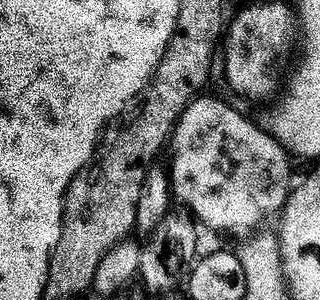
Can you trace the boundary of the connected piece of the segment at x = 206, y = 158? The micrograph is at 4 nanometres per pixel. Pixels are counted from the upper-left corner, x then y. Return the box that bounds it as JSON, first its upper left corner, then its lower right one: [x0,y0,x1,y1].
[168,95,292,238]

